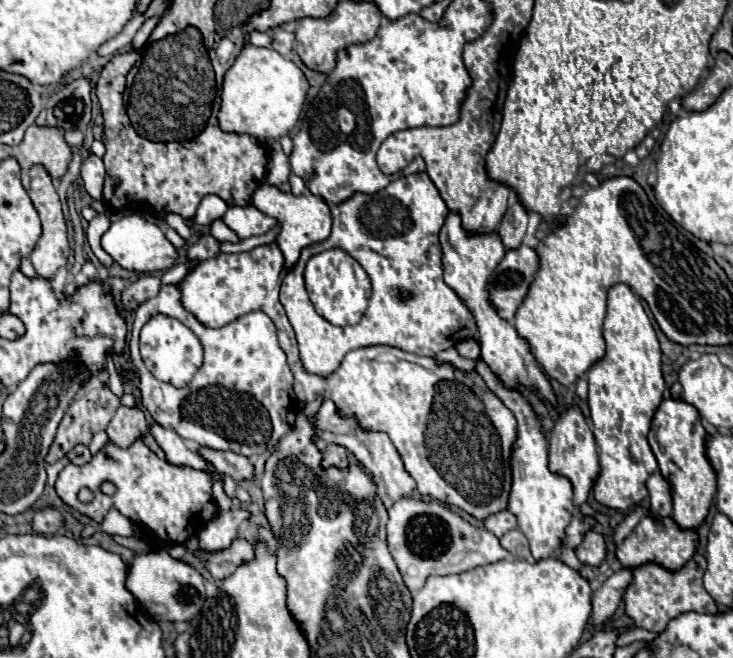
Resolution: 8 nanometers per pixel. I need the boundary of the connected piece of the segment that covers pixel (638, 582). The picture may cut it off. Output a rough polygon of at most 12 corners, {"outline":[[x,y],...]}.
{"outline":[[705,558],[681,570],[645,564],[627,586],[625,614],[663,632],[683,612],[715,614]]}

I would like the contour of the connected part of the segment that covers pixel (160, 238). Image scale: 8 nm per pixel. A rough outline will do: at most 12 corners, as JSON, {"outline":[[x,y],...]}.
{"outline":[[143,216],[111,222],[101,246],[135,272],[169,270],[177,250]]}

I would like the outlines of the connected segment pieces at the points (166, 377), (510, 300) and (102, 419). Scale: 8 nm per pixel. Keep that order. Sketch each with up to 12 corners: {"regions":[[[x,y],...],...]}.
{"regions":[[[153,316],[141,356],[155,378],[189,384],[201,368],[197,336],[179,320]],[[521,244],[493,270],[487,292],[503,320],[513,320],[539,258]],[[83,390],[67,408],[47,464],[89,446],[119,406],[107,390]]]}

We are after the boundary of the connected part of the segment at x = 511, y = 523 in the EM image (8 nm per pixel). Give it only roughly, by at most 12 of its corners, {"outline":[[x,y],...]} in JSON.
{"outline":[[509,510],[487,516],[485,528],[501,538],[517,526]]}

